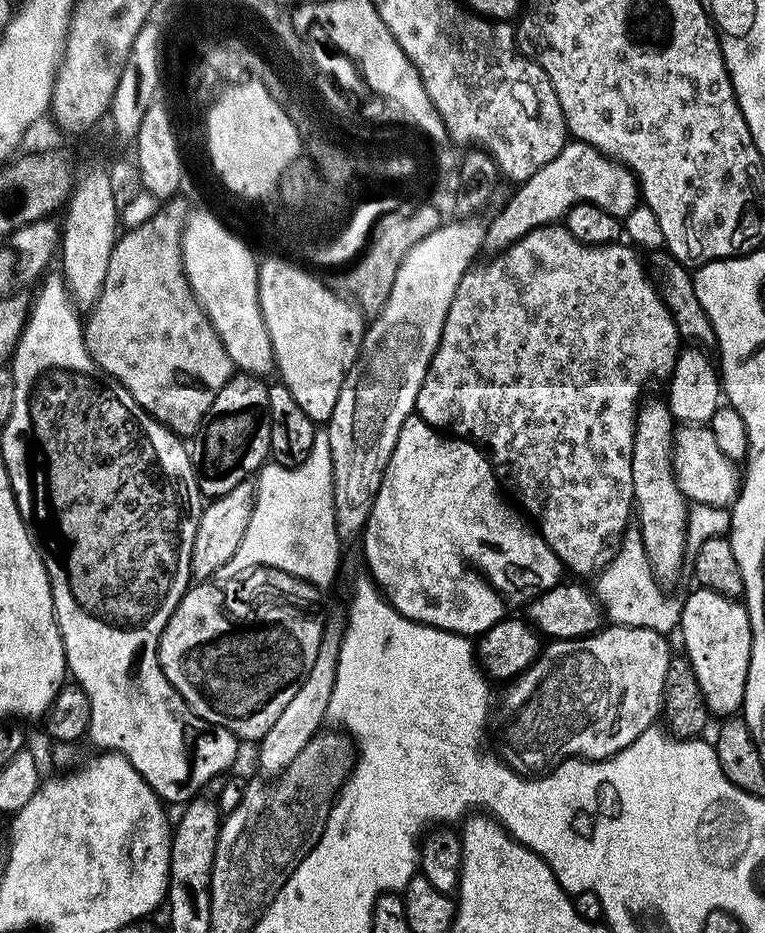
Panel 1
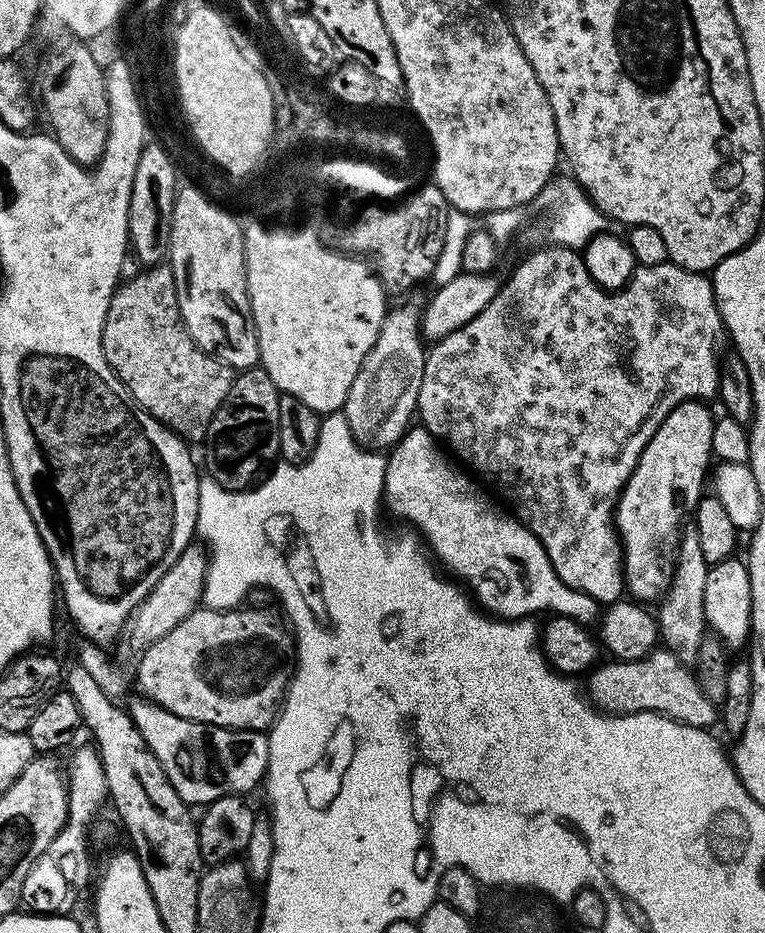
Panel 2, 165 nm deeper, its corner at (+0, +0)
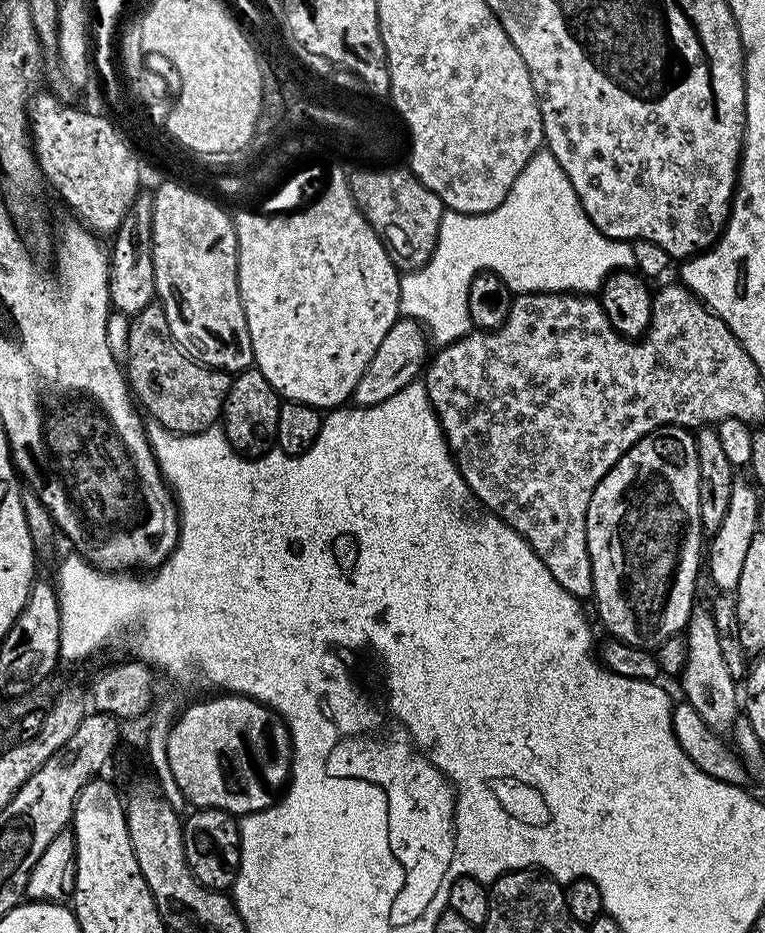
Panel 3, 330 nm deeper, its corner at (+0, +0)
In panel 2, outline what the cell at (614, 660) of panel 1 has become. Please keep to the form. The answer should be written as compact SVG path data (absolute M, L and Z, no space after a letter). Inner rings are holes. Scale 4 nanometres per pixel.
M657 650L634 662L613 659L608 663L612 664L601 663L593 668L587 677L586 692L595 707L609 714L659 712L695 728L711 729L712 723L717 723L717 701L704 695L699 679L688 673L691 672L689 665L674 658L667 650Z

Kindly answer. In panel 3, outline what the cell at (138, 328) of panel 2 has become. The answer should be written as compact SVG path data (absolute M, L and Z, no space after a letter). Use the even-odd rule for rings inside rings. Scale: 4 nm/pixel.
M150 303L131 317L126 359L126 379L135 403L145 413L148 411L155 423L180 436L193 436L217 427L224 414L226 394L230 394L232 376L221 368L200 363L181 348L172 339L166 314L159 303Z

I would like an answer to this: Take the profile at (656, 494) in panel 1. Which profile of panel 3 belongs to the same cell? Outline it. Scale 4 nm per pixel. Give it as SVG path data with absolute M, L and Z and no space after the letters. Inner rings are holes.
M693 607L688 626L683 633L684 641L688 644L686 650L686 666L684 673L679 676L678 684L684 691L683 699L690 706L694 706L694 710L702 718L702 722L706 722L706 726L710 726L710 730L714 730L717 734L728 734L733 731L735 720L742 712L742 700L738 695L738 681L730 674L730 669L726 667L726 661L722 654L722 645L718 643L718 626L714 626L714 618L711 611L707 607Z

